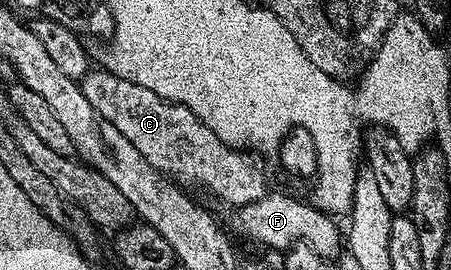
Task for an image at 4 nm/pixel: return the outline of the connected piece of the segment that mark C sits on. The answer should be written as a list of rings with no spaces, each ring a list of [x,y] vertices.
[[[103,67],[95,69],[85,73],[79,82],[82,95],[138,147],[150,167],[177,183],[197,185],[210,196],[236,205],[232,207],[243,207],[264,197],[264,169],[251,152],[232,149],[222,143],[222,139],[186,107],[164,101],[154,95],[154,91],[146,91],[146,87],[138,87]]]

